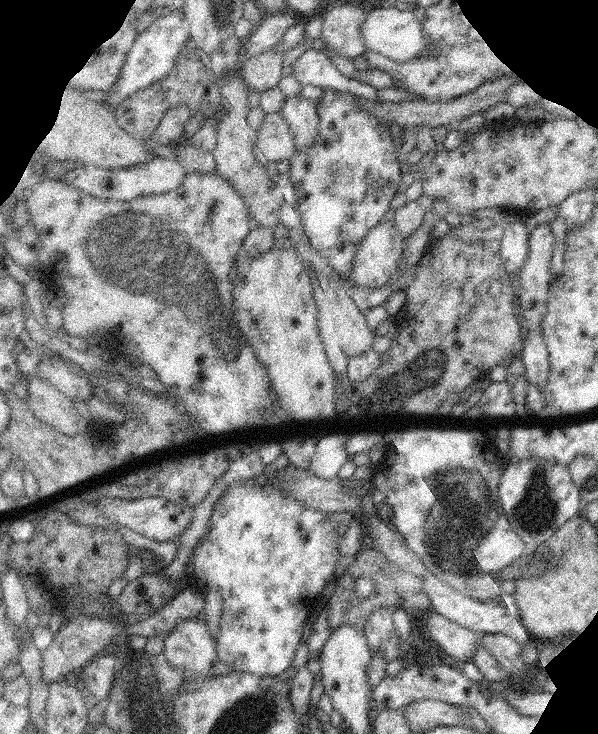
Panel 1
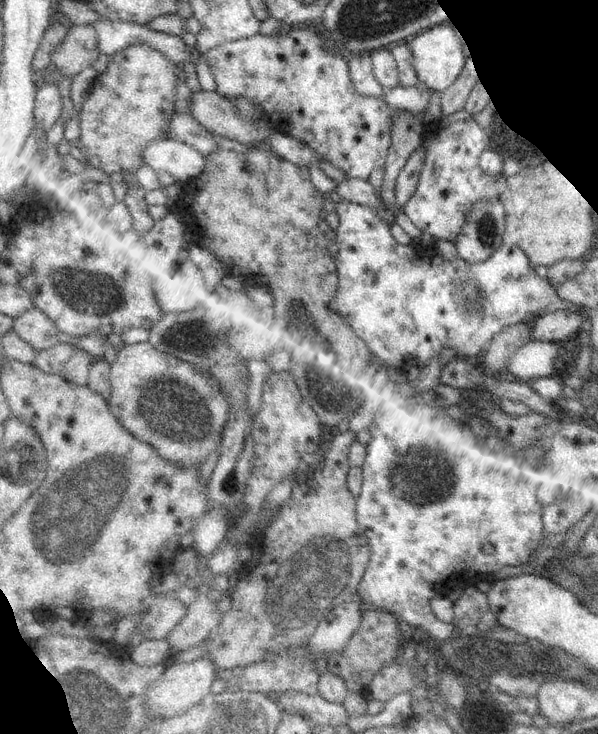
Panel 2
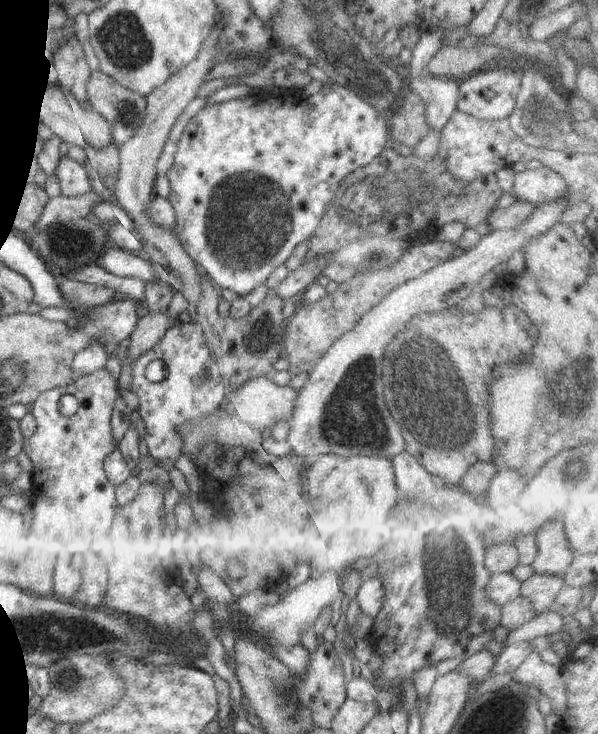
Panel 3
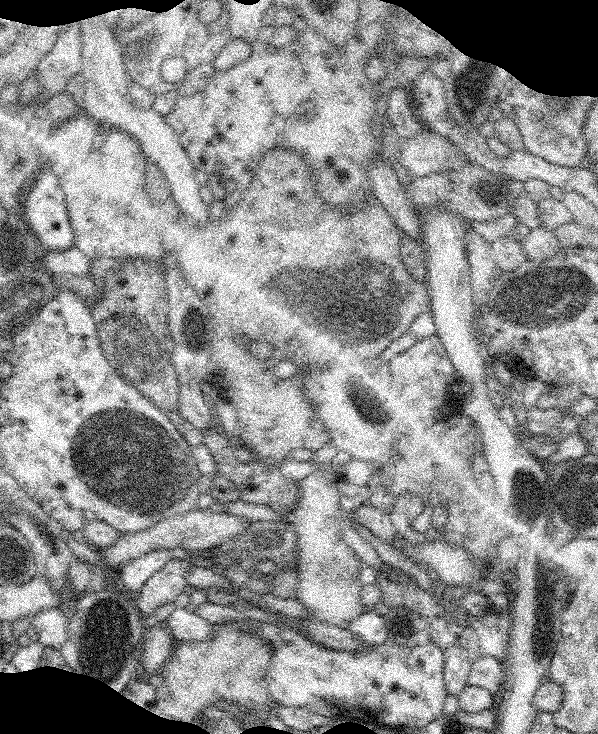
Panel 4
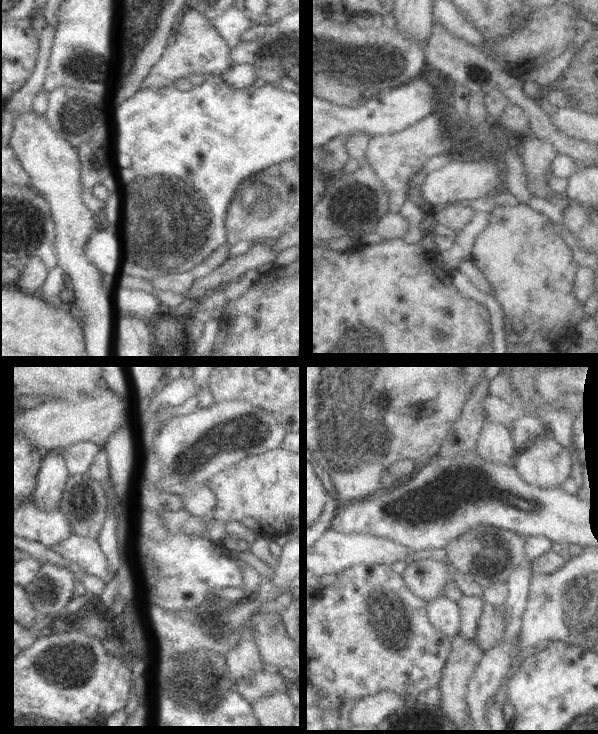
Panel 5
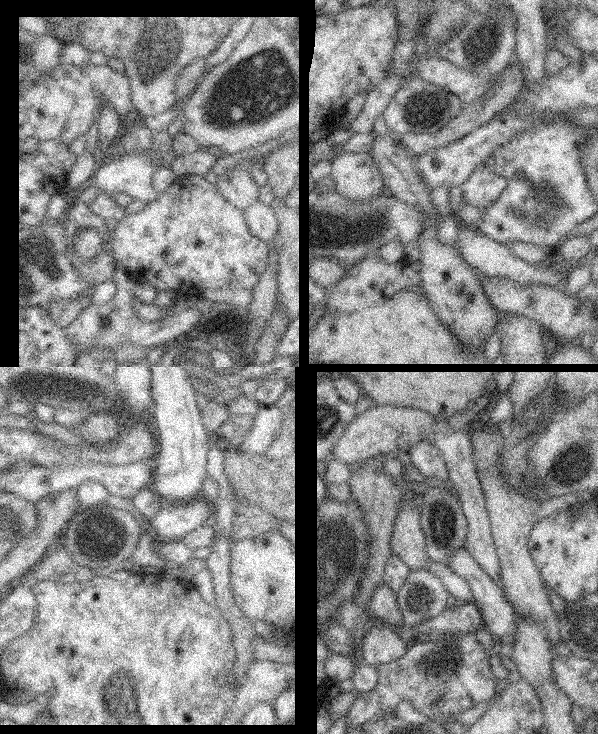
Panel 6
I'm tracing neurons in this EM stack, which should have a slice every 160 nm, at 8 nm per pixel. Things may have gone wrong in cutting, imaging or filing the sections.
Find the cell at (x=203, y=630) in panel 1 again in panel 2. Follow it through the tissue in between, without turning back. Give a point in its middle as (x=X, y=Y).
(x=532, y=605)

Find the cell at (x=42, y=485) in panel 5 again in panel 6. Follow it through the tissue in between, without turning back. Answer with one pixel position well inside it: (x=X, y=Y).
(x=408, y=542)

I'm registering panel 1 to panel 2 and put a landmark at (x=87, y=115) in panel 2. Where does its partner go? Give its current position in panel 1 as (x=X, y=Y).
(x=503, y=129)

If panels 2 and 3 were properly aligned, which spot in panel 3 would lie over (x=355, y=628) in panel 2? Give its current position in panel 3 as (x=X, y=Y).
(x=404, y=120)

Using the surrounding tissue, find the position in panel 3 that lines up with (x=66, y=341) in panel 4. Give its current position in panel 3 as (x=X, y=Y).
(x=347, y=147)

